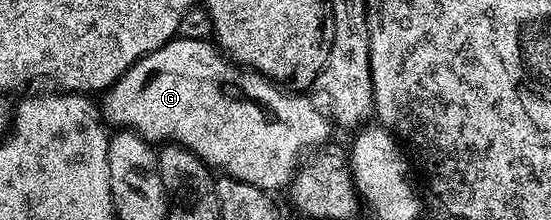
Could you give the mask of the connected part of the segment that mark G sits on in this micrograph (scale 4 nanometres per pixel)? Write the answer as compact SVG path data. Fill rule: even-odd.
M175 38L160 46L160 50L137 60L111 88L106 89L100 100L100 115L107 125L115 124L115 129L132 131L147 142L183 144L200 157L207 168L219 168L219 173L232 180L248 182L273 193L274 188L285 189L289 185L307 150L331 139L332 124L327 113L306 96L309 95L287 91L259 72L251 72L226 59L218 45L210 40Z

